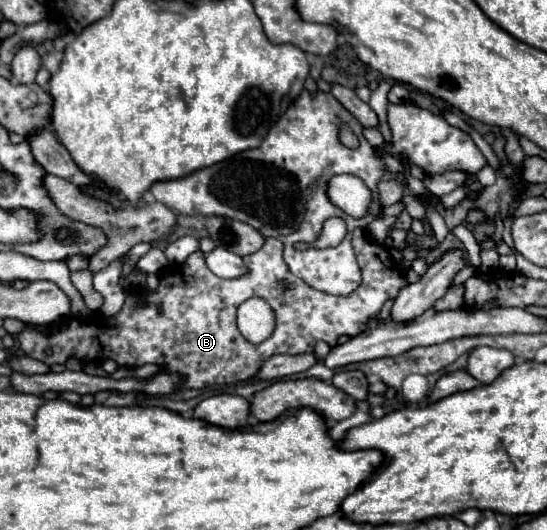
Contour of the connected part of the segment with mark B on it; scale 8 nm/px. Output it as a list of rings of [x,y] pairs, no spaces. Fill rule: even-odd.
[[[361,228],[353,230],[351,244],[353,244],[353,250],[357,250],[357,262],[359,262],[363,280],[361,280],[359,288],[355,292],[351,292],[349,296],[331,296],[331,294],[313,290],[311,286],[305,286],[297,276],[289,274],[285,260],[283,260],[283,242],[277,238],[267,238],[265,246],[257,254],[243,258],[245,264],[249,266],[249,274],[245,274],[245,278],[225,280],[225,278],[215,276],[207,268],[203,252],[195,252],[189,256],[189,260],[185,264],[171,266],[171,268],[167,268],[167,272],[161,274],[161,284],[159,284],[157,292],[153,292],[153,294],[147,290],[131,292],[117,316],[113,316],[109,320],[103,316],[93,316],[91,322],[67,318],[65,322],[59,322],[55,326],[27,326],[23,332],[19,332],[19,344],[27,356],[41,360],[49,366],[65,364],[69,360],[69,356],[81,358],[81,360],[95,360],[95,356],[97,356],[97,358],[111,358],[119,366],[165,364],[169,372],[185,374],[183,388],[205,388],[205,386],[213,386],[213,384],[243,382],[243,380],[253,378],[257,374],[257,370],[261,368],[261,362],[265,362],[267,358],[271,358],[275,354],[309,354],[309,352],[313,352],[313,348],[319,340],[327,342],[329,346],[335,346],[339,336],[353,338],[353,336],[365,332],[369,328],[369,320],[381,312],[383,304],[387,300],[397,298],[399,290],[407,286],[407,278],[401,274],[401,270],[397,268],[397,272],[393,272],[393,260],[391,260],[387,246],[379,246],[373,240],[369,240],[367,232]],[[251,296],[265,298],[277,314],[277,326],[275,326],[273,336],[261,344],[247,342],[235,324],[235,314],[237,314],[239,304]],[[133,298],[149,298],[149,306],[145,306],[145,310],[133,310]],[[159,304],[163,306],[161,314],[157,312]],[[47,348],[51,348],[49,356],[45,354]]]

